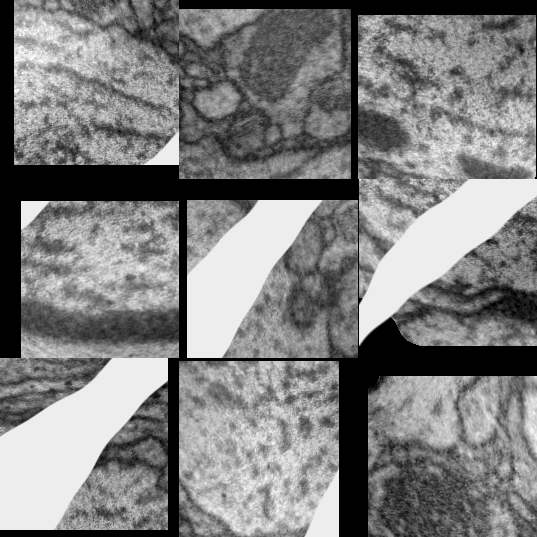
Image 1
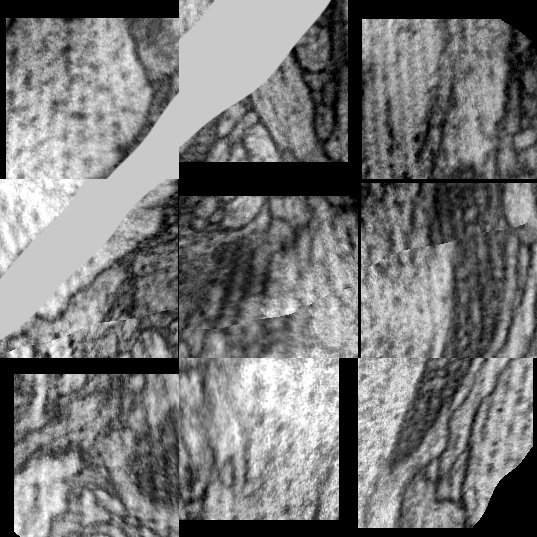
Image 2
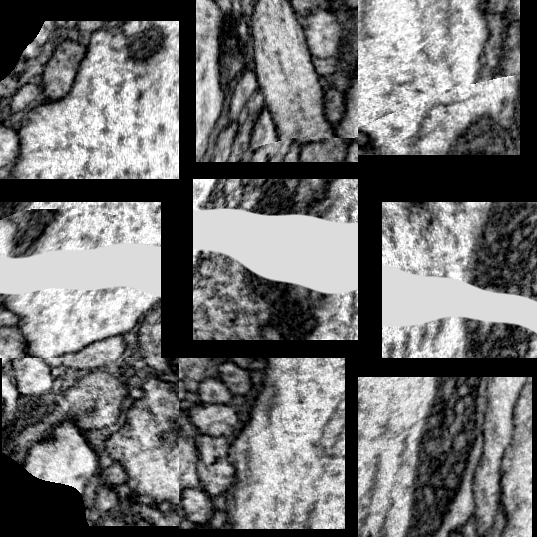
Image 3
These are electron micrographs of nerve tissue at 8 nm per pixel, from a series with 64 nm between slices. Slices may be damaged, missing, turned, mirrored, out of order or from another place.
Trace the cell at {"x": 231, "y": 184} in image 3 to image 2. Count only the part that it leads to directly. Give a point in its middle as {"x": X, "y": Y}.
{"x": 208, "y": 206}

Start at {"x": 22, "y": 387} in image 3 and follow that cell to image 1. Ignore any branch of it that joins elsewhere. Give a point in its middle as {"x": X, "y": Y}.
{"x": 479, "y": 413}

